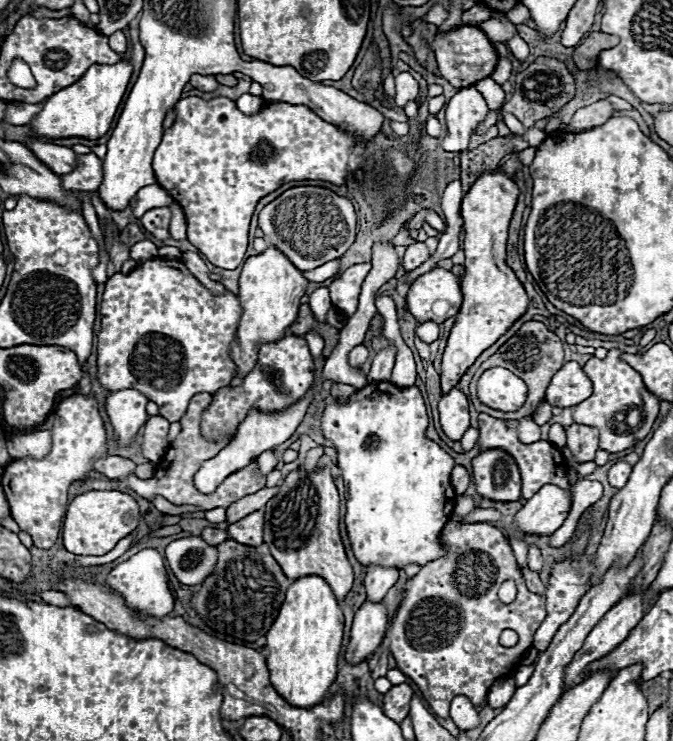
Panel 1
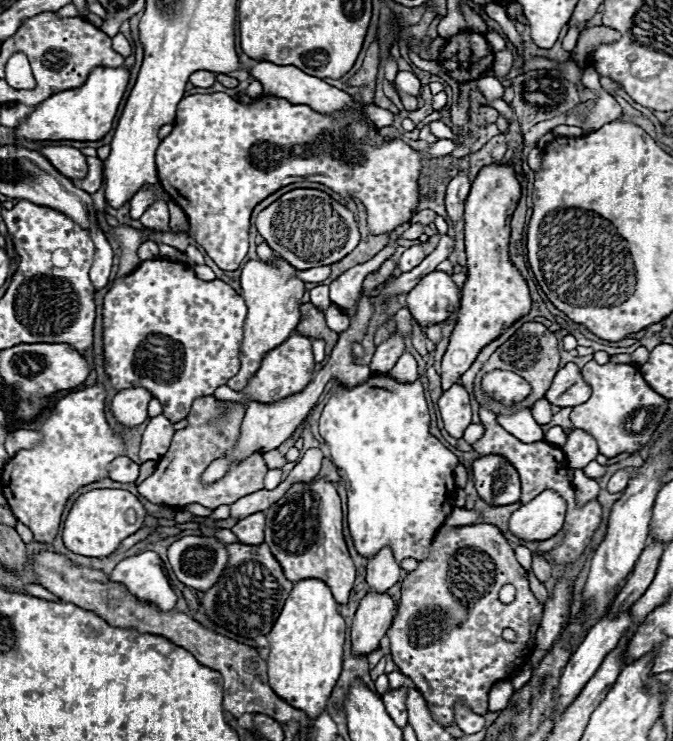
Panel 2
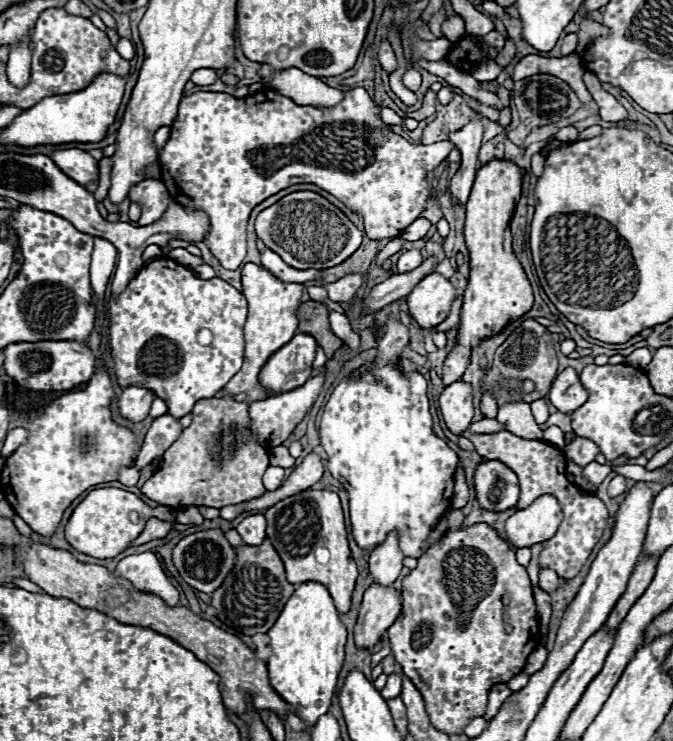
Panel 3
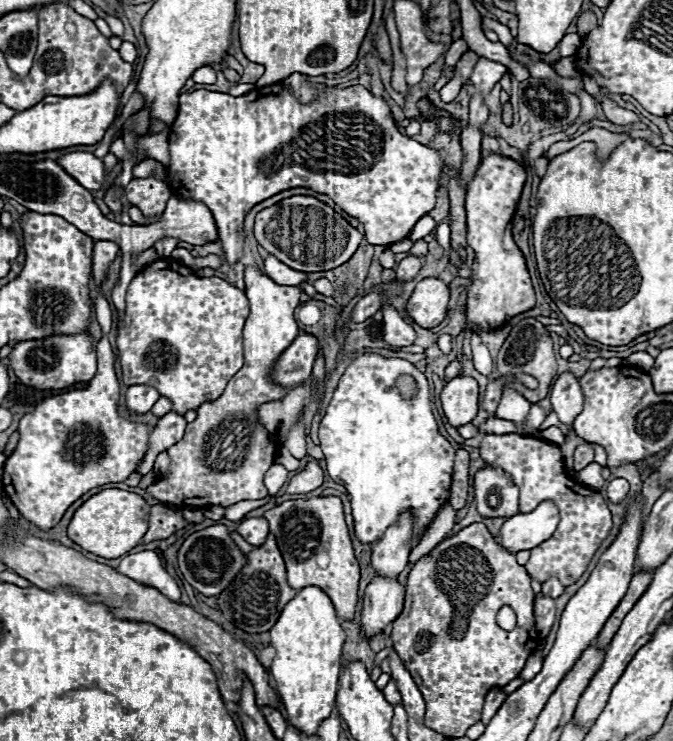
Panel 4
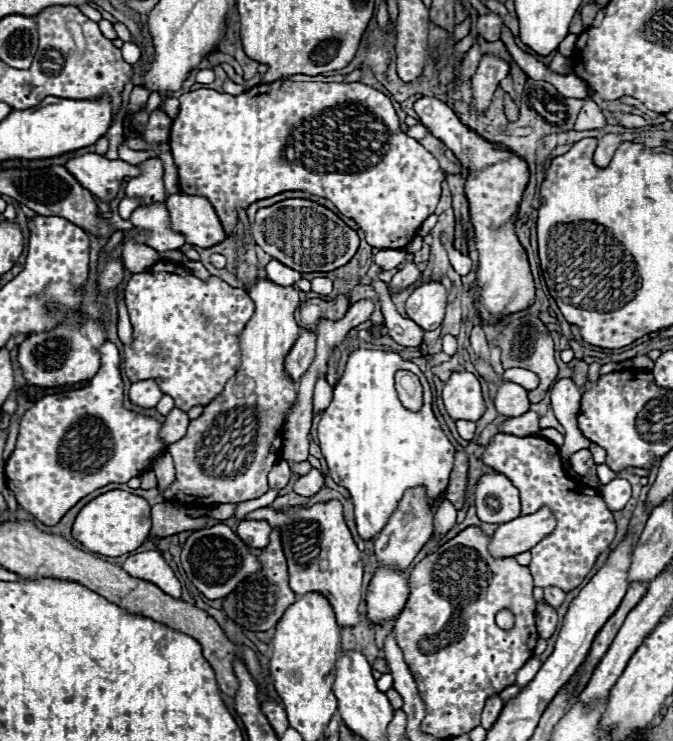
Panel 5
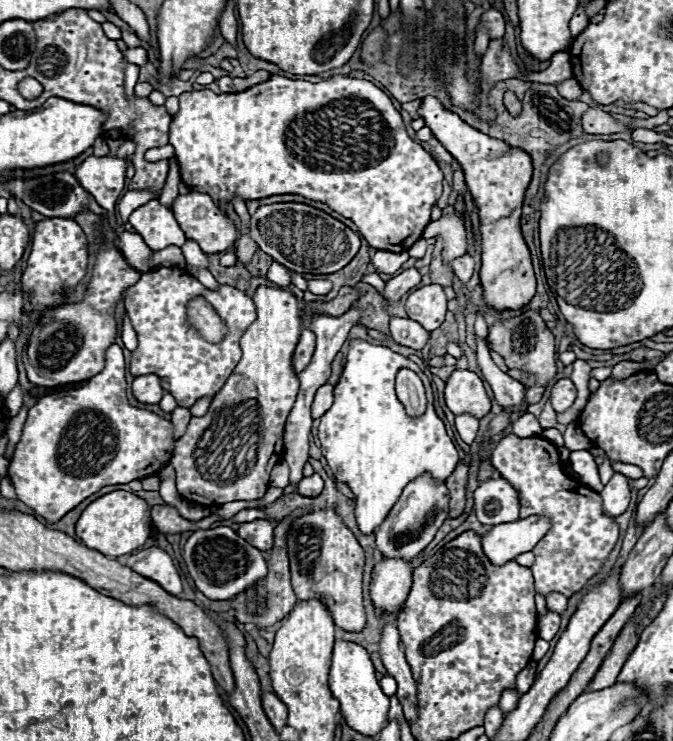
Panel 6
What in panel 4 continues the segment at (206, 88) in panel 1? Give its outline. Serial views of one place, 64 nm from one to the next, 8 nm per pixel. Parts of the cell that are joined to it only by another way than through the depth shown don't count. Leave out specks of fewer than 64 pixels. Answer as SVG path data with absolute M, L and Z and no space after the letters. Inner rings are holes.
M202 66L202 68L198 68L198 70L192 74L192 80L194 80L196 84L214 84L214 82L216 82L216 72L214 72L214 68L210 68L210 66Z

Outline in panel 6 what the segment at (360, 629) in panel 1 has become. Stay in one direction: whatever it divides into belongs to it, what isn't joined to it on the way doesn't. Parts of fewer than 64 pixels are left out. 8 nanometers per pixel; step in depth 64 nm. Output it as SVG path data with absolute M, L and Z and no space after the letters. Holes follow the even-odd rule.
M382 560L380 564L376 564L374 572L372 572L372 582L370 582L370 600L374 604L374 610L380 610L376 614L382 614L382 612L390 612L392 614L392 612L400 610L402 604L408 598L410 586L412 586L412 566L410 566L410 562L404 562L404 560Z

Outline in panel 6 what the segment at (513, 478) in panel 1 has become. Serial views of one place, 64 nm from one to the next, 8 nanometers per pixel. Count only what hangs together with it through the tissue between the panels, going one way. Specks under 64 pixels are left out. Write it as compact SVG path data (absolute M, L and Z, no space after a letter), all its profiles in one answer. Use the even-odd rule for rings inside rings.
M504 478L486 480L474 492L474 512L482 524L514 522L518 520L518 510L518 492Z

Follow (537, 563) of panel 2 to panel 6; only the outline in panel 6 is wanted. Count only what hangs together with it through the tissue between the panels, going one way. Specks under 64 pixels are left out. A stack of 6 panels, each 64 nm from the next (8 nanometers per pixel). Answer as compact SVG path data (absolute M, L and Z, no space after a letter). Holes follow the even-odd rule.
M550 592L546 596L546 606L550 612L556 612L556 614L562 614L566 610L566 604L568 604L568 598L560 592Z

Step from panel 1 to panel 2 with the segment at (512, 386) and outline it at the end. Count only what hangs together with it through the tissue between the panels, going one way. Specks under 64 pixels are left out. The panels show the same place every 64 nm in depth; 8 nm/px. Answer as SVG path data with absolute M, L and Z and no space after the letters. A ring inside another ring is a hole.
M495 370L483 377L482 389L487 397L508 407L524 400L530 394L530 384L517 374Z

